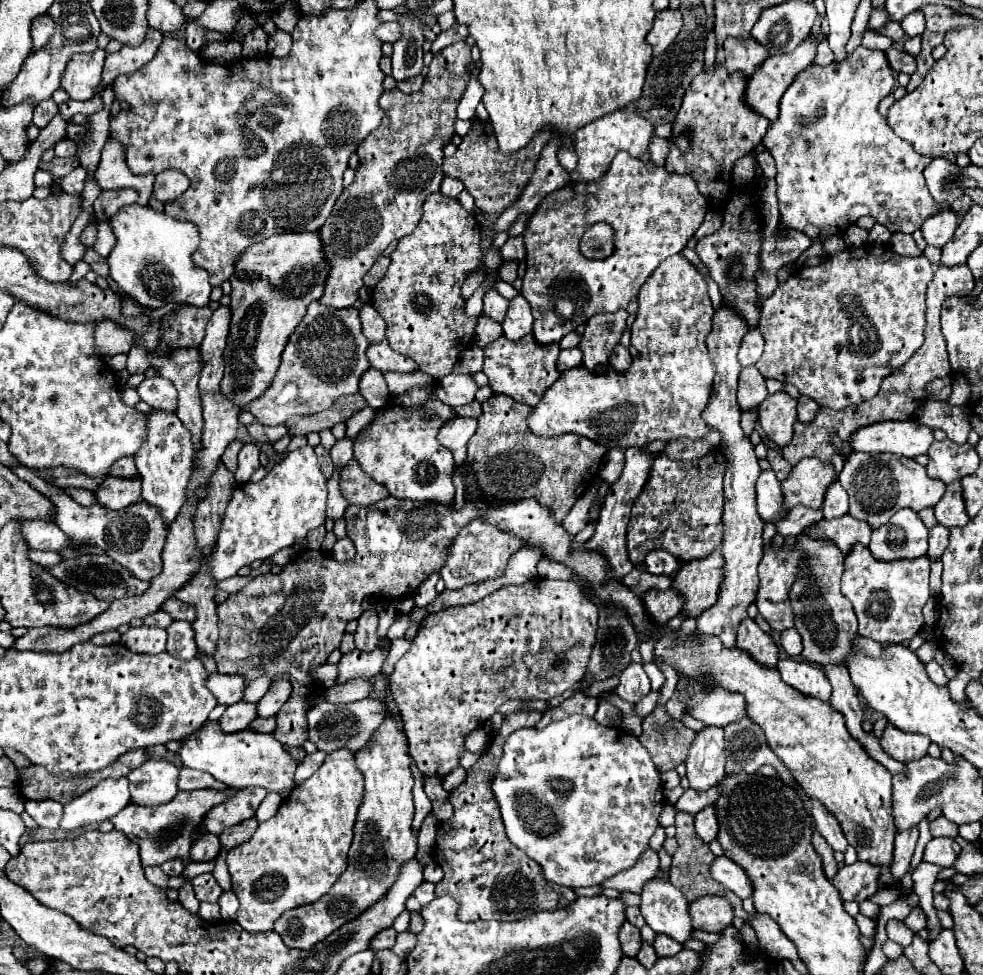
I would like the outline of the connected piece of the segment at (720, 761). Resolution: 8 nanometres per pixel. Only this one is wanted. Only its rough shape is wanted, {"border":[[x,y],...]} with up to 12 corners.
{"border":[[706,726],[686,758],[688,782],[724,778],[724,730]]}

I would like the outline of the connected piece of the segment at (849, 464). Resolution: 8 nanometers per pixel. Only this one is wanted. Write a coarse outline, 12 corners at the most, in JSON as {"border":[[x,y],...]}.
{"border":[[854,452],[838,480],[872,528],[936,506],[946,484],[922,464]]}

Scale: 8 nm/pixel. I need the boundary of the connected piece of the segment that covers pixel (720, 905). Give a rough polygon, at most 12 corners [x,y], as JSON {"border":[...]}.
{"border":[[704,896],[690,904],[692,926],[720,932],[732,924],[724,896]]}

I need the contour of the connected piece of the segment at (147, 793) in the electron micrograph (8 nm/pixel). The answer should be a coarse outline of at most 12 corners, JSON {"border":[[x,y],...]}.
{"border":[[148,760],[128,774],[132,802],[158,806],[178,792],[178,768]]}

